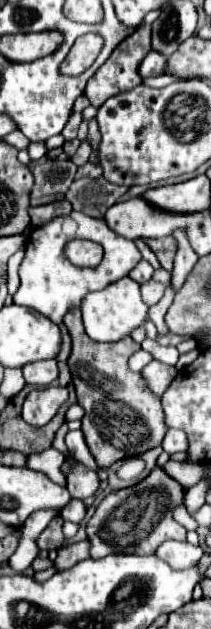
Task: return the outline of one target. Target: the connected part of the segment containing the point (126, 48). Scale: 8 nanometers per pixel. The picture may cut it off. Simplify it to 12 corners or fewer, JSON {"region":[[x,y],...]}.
{"region":[[151,26],[127,36],[89,78],[85,96],[99,108],[143,84]]}

